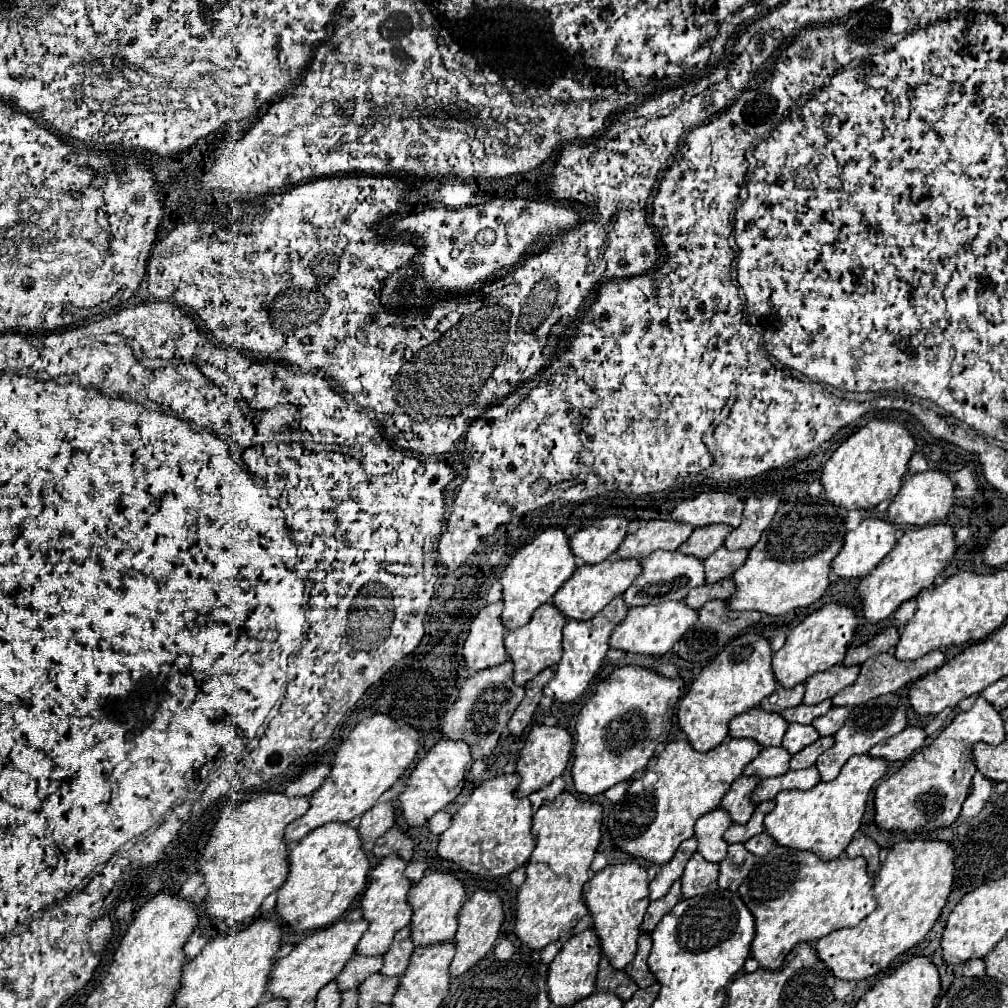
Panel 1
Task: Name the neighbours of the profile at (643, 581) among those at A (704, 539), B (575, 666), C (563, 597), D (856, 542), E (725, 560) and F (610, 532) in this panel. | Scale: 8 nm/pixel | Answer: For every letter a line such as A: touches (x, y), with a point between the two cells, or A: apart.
A: touches (690, 555)
B: touches (624, 602)
C: touches (634, 578)
D: apart
E: touches (704, 572)
F: apart

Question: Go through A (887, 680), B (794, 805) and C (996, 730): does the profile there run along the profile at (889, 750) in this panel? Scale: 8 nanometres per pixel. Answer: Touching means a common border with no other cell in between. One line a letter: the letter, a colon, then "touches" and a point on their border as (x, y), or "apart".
A: apart
B: touches (877, 758)
C: touches (918, 750)

